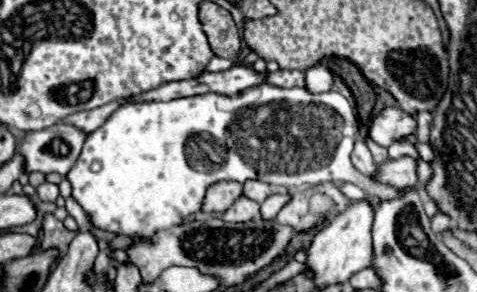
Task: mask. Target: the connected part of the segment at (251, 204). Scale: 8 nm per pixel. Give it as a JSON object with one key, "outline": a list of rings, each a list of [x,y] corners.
{"outline":[[[240,197],[224,215],[224,221],[232,221],[232,223],[240,223],[240,221],[250,221],[260,213],[260,205],[248,197]]]}

